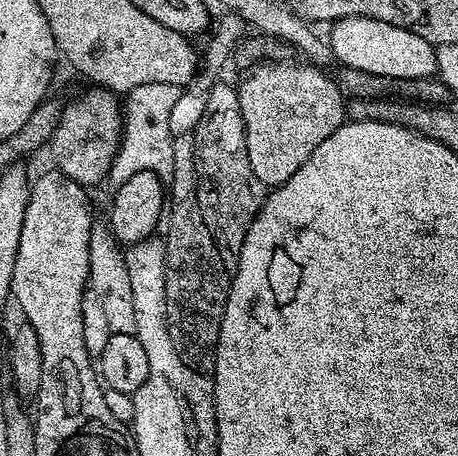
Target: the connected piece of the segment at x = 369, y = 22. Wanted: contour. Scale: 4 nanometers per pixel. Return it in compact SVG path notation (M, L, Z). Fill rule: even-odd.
M362 16L334 20L332 25L331 50L333 60L338 65L355 70L367 70L367 74L396 80L427 78L436 73L437 48L429 44L427 38L419 38L419 34L415 34L410 28L391 26L387 22Z

